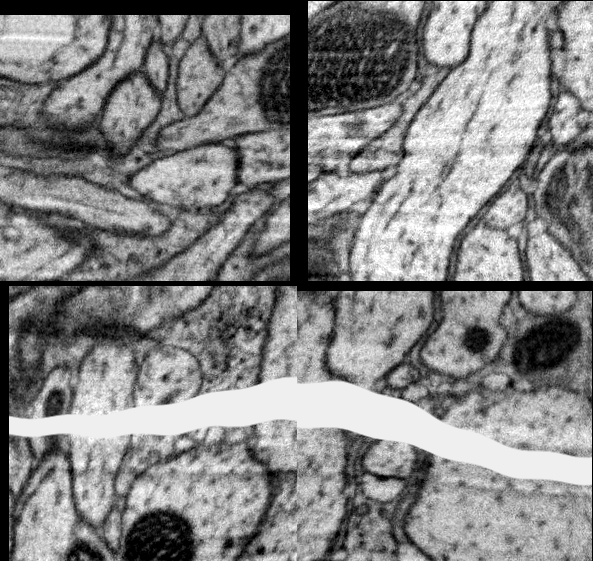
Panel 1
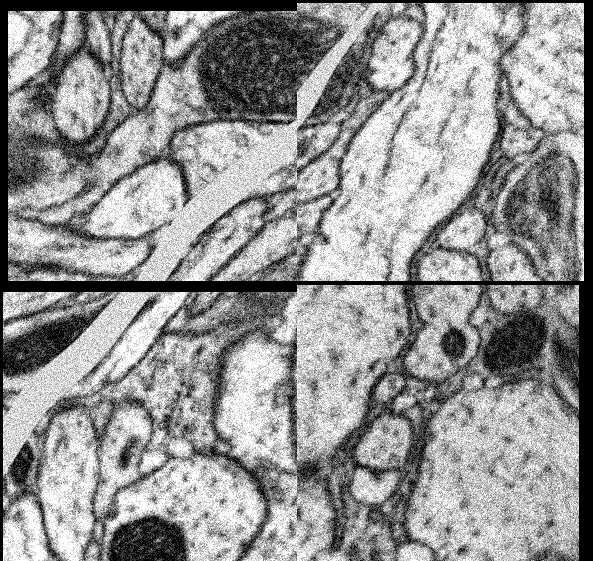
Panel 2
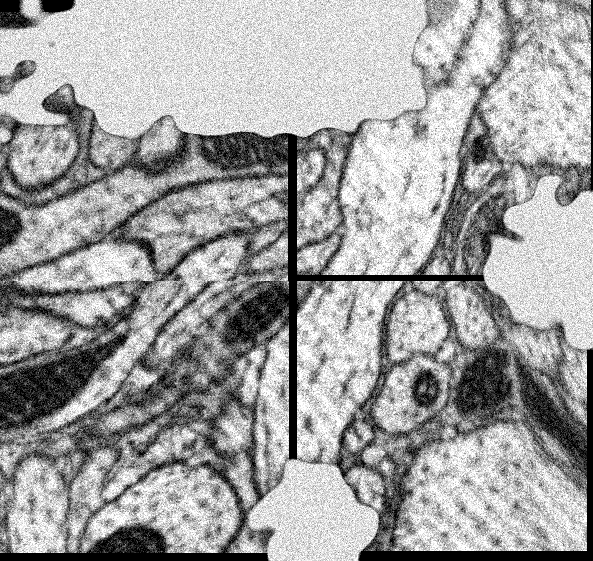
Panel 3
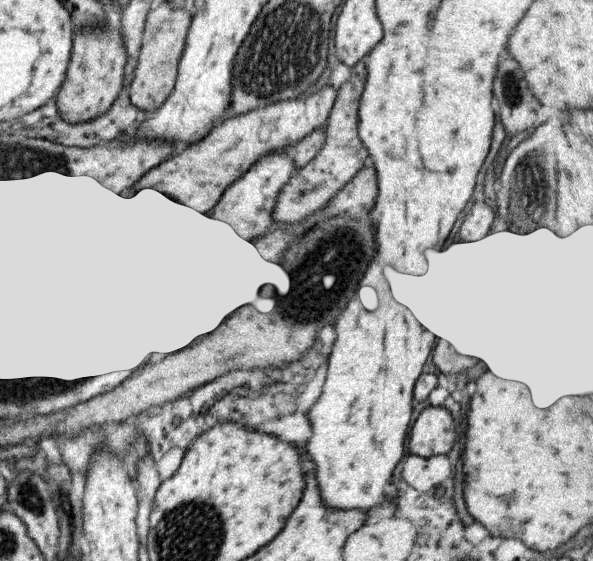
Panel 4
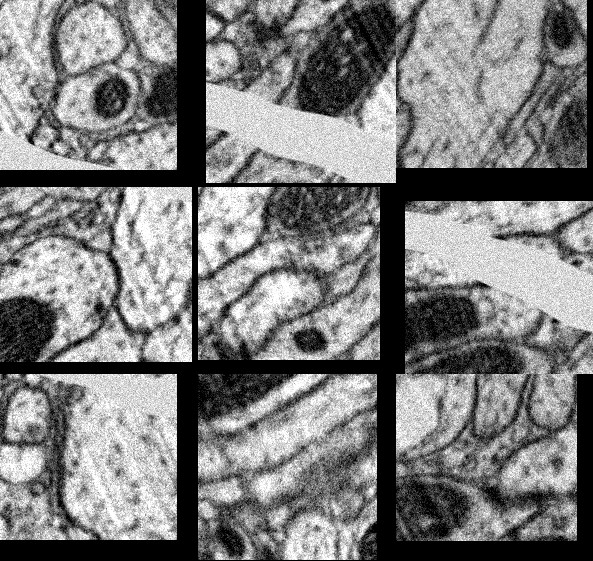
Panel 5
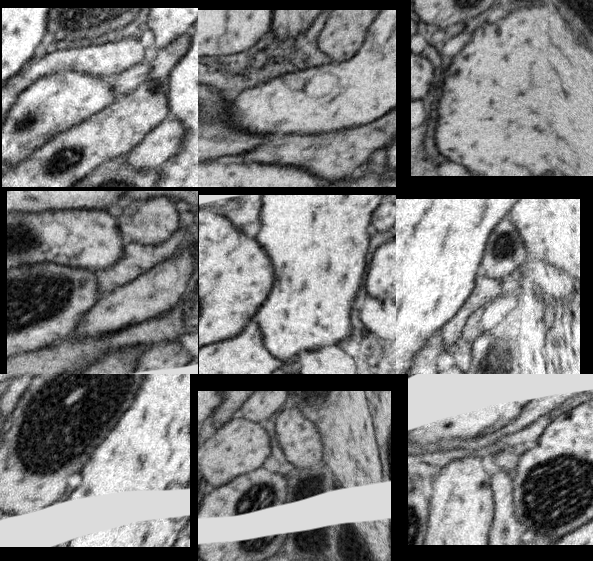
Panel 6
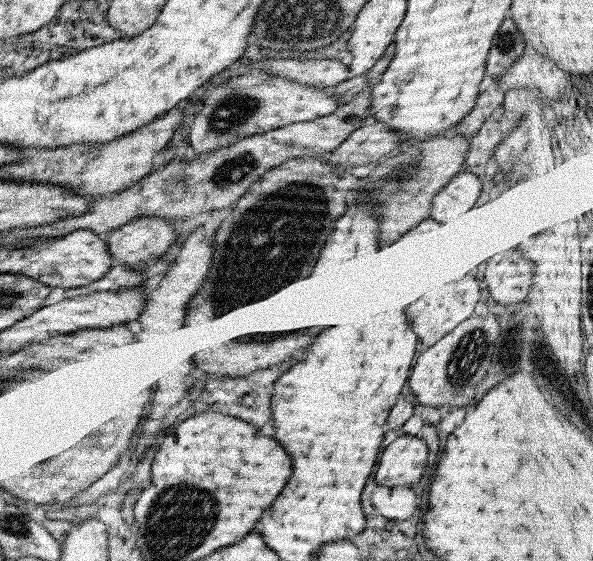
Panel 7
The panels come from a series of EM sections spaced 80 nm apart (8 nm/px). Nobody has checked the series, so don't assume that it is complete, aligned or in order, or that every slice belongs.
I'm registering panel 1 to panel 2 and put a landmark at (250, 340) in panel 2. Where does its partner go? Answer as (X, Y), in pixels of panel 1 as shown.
(298, 314)

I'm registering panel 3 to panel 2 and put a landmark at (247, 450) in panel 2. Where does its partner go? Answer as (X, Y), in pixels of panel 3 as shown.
(219, 465)

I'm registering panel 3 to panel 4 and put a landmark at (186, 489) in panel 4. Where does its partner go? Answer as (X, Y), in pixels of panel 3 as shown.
(134, 514)

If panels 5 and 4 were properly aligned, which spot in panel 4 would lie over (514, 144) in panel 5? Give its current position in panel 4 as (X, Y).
(480, 209)

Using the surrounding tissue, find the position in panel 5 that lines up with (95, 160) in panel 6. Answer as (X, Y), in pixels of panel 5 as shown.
(325, 353)

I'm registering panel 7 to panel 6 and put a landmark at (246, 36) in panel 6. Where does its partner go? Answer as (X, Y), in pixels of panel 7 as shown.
(33, 20)

